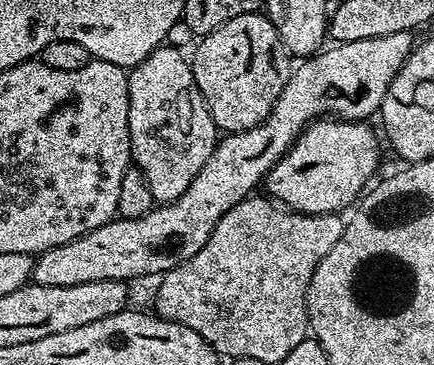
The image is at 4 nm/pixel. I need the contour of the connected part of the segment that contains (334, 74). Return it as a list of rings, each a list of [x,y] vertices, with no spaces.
[[[413,32],[399,34],[383,34],[379,38],[359,38],[359,42],[334,43],[334,48],[325,46],[316,54],[302,59],[301,64],[289,73],[289,81],[283,86],[283,94],[275,102],[271,114],[259,126],[242,132],[230,132],[218,139],[211,158],[207,158],[207,166],[195,174],[195,182],[179,194],[170,204],[154,206],[150,212],[134,220],[114,218],[103,226],[67,242],[63,246],[55,246],[51,250],[40,253],[33,261],[32,283],[43,286],[79,286],[79,282],[103,282],[103,278],[115,278],[126,282],[134,282],[140,276],[160,277],[170,272],[175,266],[187,262],[203,246],[207,246],[207,238],[211,238],[211,230],[219,226],[219,218],[231,210],[248,196],[254,195],[262,187],[269,171],[287,154],[289,147],[299,138],[299,134],[318,118],[336,118],[339,120],[368,121],[368,116],[376,117],[381,111],[383,98],[387,98],[387,90],[399,74],[403,62],[413,53],[415,47]]]

